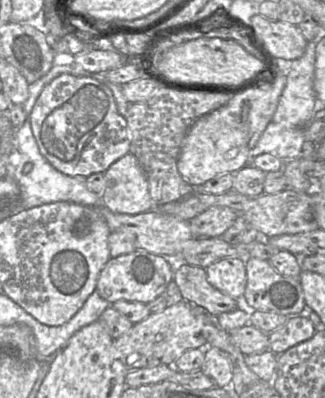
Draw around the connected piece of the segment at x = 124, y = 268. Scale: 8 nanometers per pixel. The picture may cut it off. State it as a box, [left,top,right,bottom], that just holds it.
[96,249,174,304]

